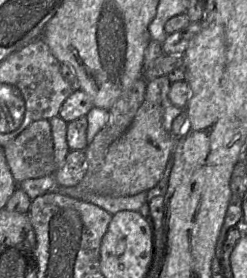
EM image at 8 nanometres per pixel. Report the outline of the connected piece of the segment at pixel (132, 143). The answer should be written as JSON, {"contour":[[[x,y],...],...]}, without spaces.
{"contour":[[[144,100],[129,128],[108,148],[101,168],[93,174],[86,173],[75,186],[81,197],[74,198],[84,200],[94,194],[125,197],[151,190],[163,176],[175,141],[176,137],[163,126],[162,105]]]}

